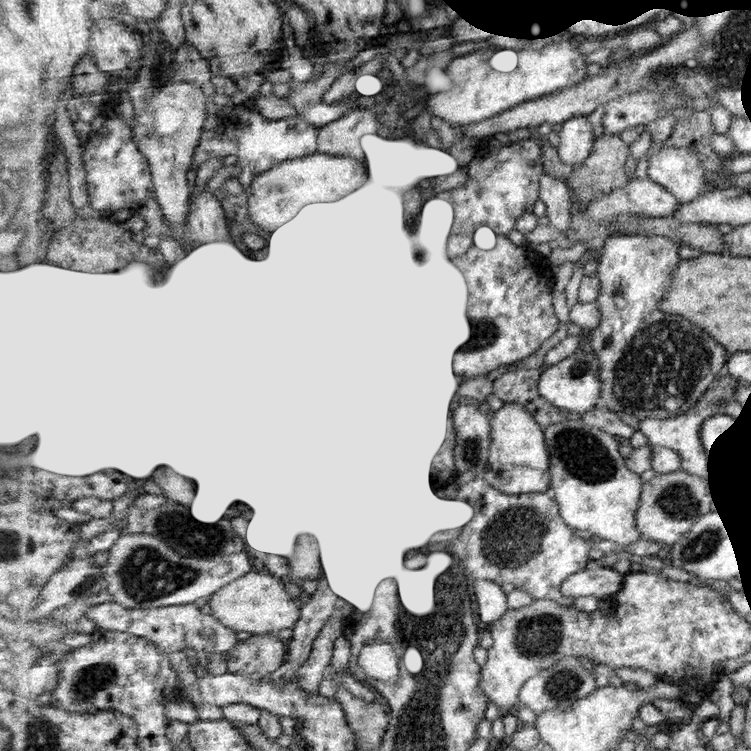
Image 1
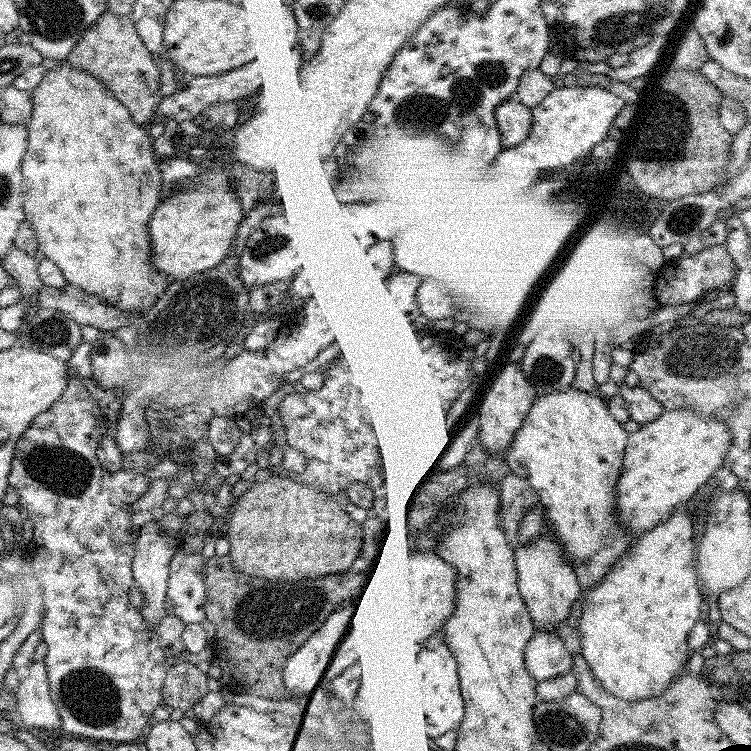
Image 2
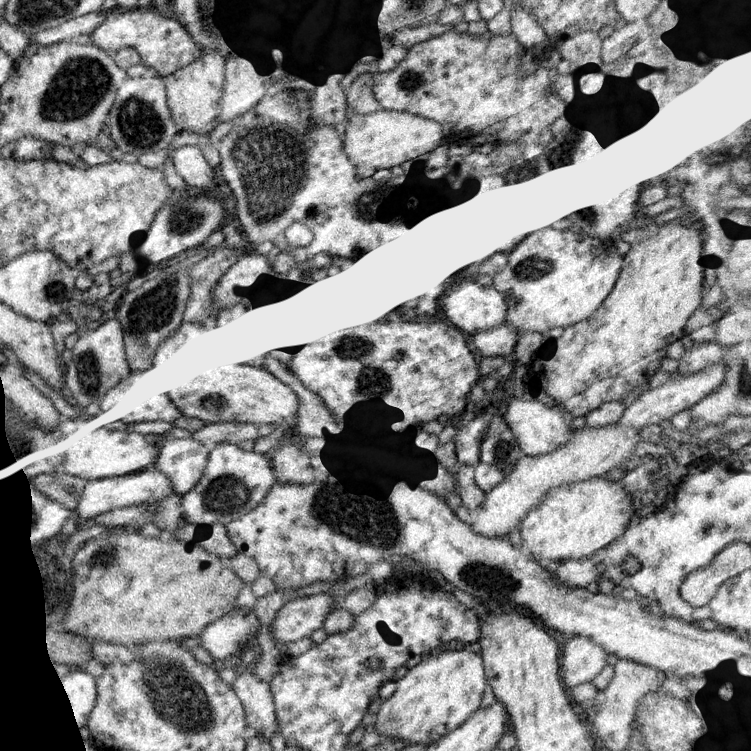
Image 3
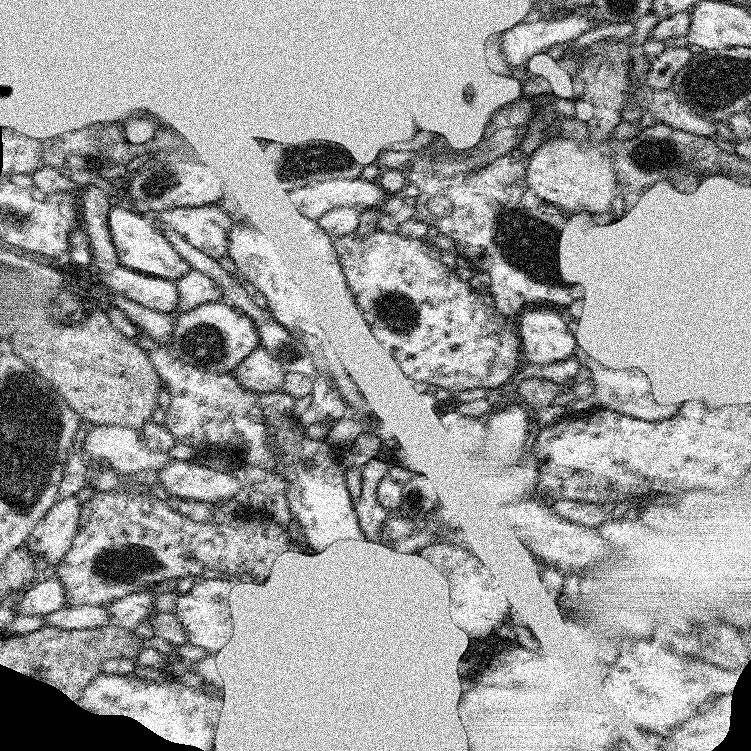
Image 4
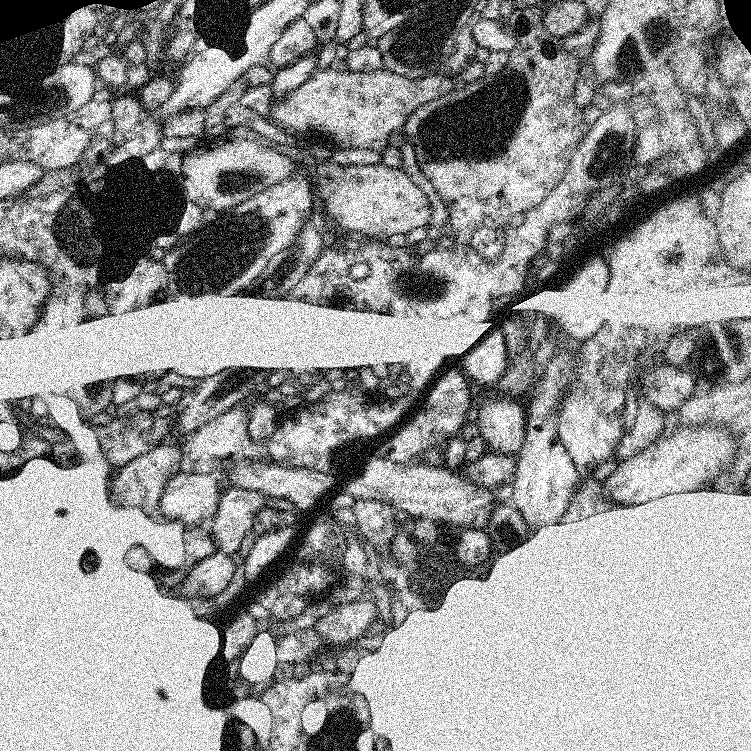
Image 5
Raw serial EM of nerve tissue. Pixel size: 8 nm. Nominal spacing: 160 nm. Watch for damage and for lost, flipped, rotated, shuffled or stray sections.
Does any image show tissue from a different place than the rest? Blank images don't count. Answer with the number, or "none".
2

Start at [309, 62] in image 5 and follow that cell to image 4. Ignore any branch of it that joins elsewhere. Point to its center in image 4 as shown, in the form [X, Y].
[521, 42]

